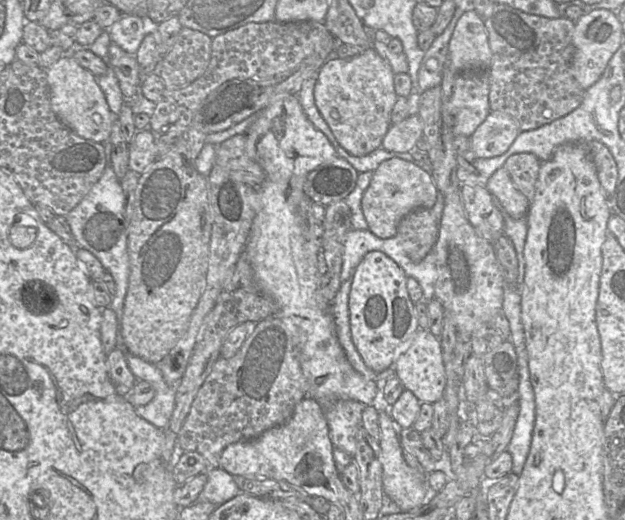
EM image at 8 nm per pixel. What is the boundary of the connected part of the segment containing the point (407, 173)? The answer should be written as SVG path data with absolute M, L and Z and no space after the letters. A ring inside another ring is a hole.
M395 157L383 161L374 171L362 197L362 210L369 230L377 237L387 239L397 234L400 221L408 213L418 208L432 209L437 195L438 189L431 174Z

